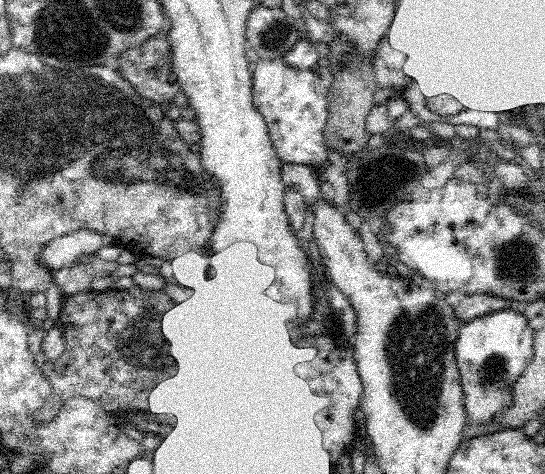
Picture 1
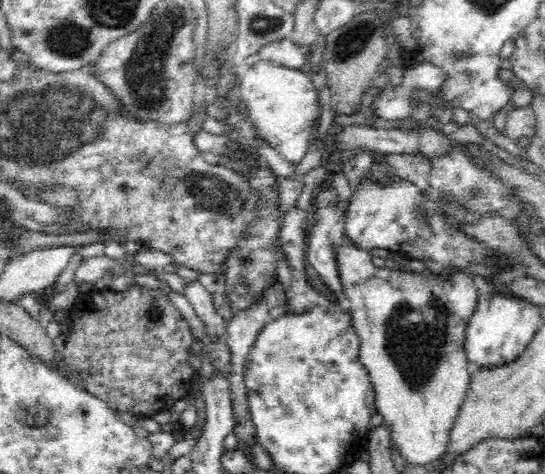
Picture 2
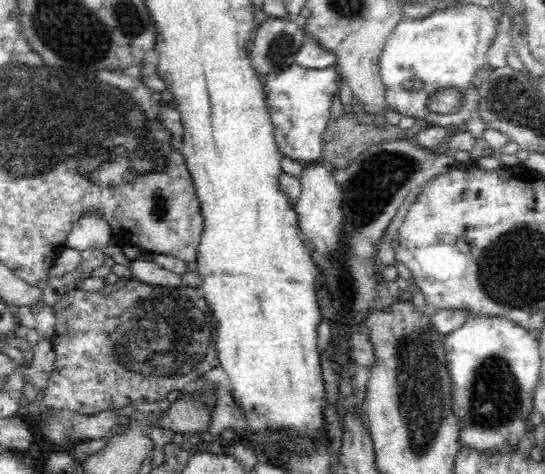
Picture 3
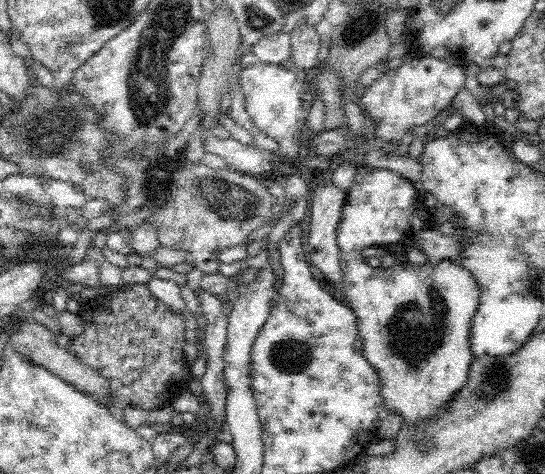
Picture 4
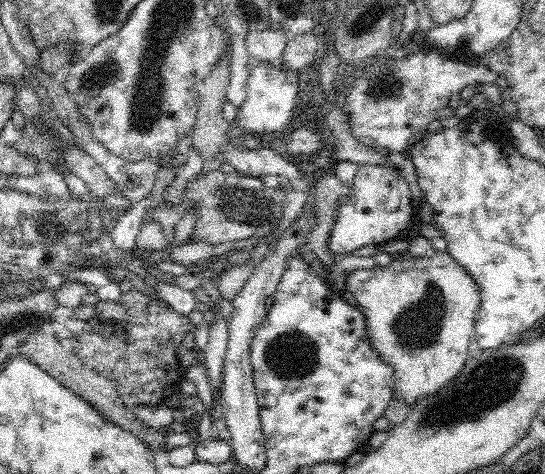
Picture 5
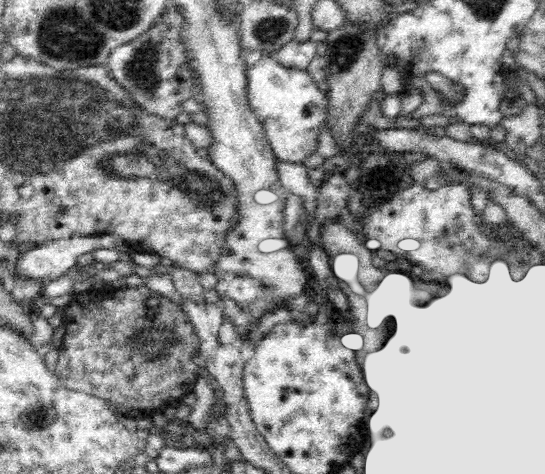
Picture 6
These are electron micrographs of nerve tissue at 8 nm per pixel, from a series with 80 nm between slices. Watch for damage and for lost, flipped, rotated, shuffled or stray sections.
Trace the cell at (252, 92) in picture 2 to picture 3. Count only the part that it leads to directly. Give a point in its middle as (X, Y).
(299, 101)

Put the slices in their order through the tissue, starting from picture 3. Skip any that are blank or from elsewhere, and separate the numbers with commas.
3, 1, 6, 2, 4, 5

